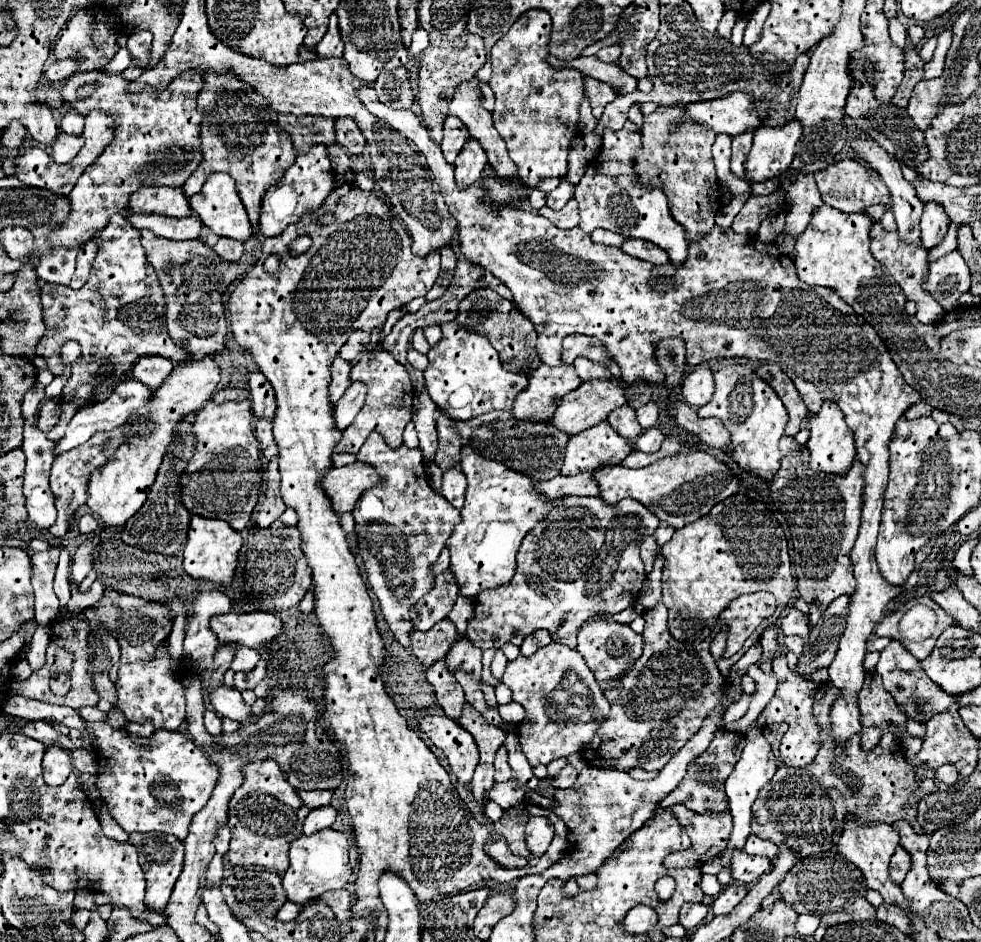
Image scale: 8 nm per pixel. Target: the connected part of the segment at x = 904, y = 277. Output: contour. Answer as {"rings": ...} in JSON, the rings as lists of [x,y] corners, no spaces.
{"rings":[[[874,221],[872,229],[870,229],[870,251],[892,273],[896,283],[902,287],[906,299],[916,303],[917,312],[915,316],[921,323],[933,324],[942,319],[942,315],[944,315],[942,307],[934,299],[930,299],[928,293],[922,289],[922,277],[924,277],[926,265],[928,265],[928,251],[922,245],[904,243],[904,241],[900,241],[896,231],[886,231],[886,229],[882,229],[882,225],[878,221]]]}

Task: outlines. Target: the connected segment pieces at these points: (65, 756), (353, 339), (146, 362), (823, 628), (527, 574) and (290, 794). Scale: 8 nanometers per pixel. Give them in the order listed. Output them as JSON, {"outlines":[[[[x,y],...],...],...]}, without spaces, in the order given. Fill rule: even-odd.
{"outlines":[[[[60,745],[46,747],[42,767],[44,767],[44,781],[48,785],[62,785],[74,769],[70,753],[66,749],[62,749]]],[[[354,331],[348,337],[346,345],[340,349],[340,357],[346,359],[346,361],[356,361],[356,355],[360,351],[364,351],[368,345],[370,345],[370,333],[366,333],[366,331]]],[[[142,357],[142,361],[132,367],[132,379],[146,387],[158,387],[170,375],[172,367],[174,363],[166,361],[164,357]]],[[[838,597],[834,603],[830,603],[820,621],[810,629],[810,641],[806,643],[804,653],[798,657],[794,671],[798,677],[810,679],[812,673],[830,665],[838,649],[838,637],[842,637],[848,605],[850,597]]],[[[564,497],[544,521],[540,521],[524,539],[518,549],[516,575],[508,585],[494,589],[494,593],[482,593],[474,607],[474,617],[468,623],[466,639],[482,651],[500,649],[504,643],[522,645],[522,641],[538,631],[546,629],[552,641],[576,649],[576,635],[582,625],[592,615],[606,613],[614,615],[630,607],[644,587],[646,571],[640,559],[640,543],[646,535],[652,535],[658,527],[658,517],[638,503],[624,499],[620,505],[602,505],[598,497]]],[[[274,759],[254,761],[242,765],[244,783],[234,791],[228,809],[228,827],[232,831],[230,849],[226,859],[232,867],[260,865],[276,873],[288,869],[290,843],[302,835],[302,825],[310,809],[302,803],[294,787],[284,779]]]]}

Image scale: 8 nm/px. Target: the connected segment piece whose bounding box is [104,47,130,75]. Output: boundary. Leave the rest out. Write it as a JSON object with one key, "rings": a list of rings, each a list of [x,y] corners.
{"rings":[[[124,47],[124,49],[120,49],[120,51],[116,53],[116,57],[104,67],[104,73],[106,73],[106,75],[118,75],[118,73],[122,73],[128,65],[130,65],[130,53],[128,53],[128,49]]]}

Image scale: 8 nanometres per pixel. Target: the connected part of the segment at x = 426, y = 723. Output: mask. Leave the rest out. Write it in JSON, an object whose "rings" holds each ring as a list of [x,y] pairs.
{"rings":[[[418,715],[418,729],[436,745],[450,761],[452,773],[460,783],[470,783],[478,765],[478,749],[472,735],[462,729],[454,719],[440,715]]]}

